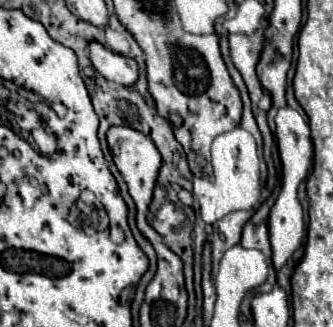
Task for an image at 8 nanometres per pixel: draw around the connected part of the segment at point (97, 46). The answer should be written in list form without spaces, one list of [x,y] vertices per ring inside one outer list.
[[[92,40],[90,46],[90,60],[92,60],[92,66],[110,82],[116,82],[116,84],[122,84],[122,86],[132,86],[138,78],[138,64],[128,58],[128,56],[122,56],[118,52],[112,52],[110,48],[102,46],[100,42]]]

